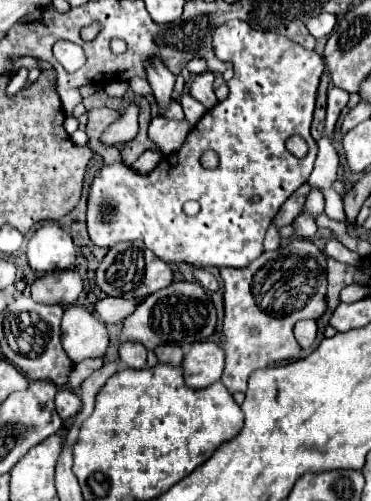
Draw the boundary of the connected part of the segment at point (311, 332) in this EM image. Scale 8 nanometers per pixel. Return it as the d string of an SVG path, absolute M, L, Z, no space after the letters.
M297 321L295 323L295 339L303 349L313 345L315 335L317 335L317 323L315 321Z

